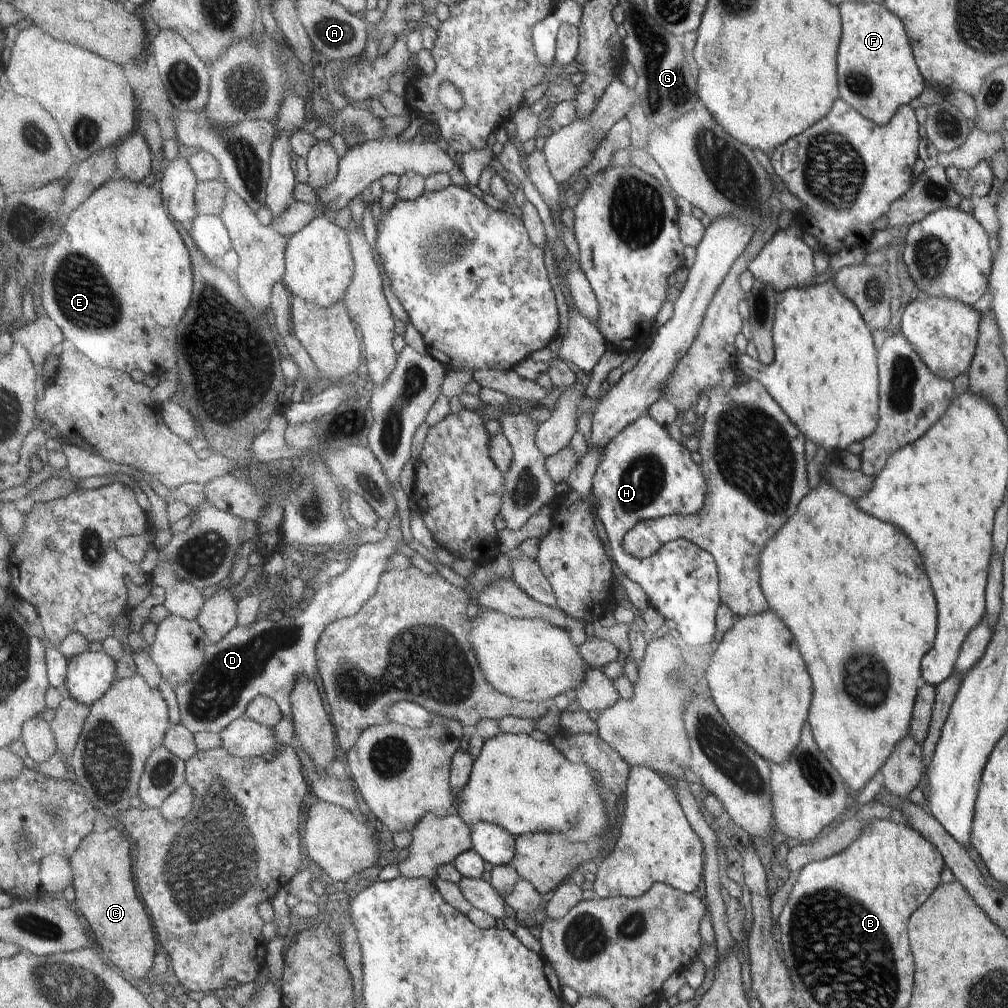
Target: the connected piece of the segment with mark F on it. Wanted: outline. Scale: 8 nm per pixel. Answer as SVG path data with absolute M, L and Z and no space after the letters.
M841 2L838 13L841 30L837 44L839 99L869 122L885 126L899 106L907 105L927 87L914 63L904 25L883 3Z

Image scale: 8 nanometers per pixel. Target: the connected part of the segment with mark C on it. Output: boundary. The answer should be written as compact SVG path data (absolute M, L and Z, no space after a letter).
M120 830L92 832L70 858L74 872L76 902L74 907L84 918L104 954L127 974L143 981L151 975L157 938L145 906L137 896L133 882L131 844Z

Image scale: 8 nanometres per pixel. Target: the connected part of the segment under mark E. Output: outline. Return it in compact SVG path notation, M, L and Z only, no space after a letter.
M113 177L107 184L104 184L91 194L91 198L77 210L73 211L64 224L62 232L57 236L57 240L46 248L44 253L43 267L43 294L42 307L49 318L57 323L66 339L69 339L89 360L103 368L112 368L121 372L131 374L135 371L145 372L145 374L163 374L165 370L177 370L177 324L181 322L183 314L187 312L191 298L193 298L193 288L195 288L194 266L187 248L186 241L183 240L182 233L179 232L165 208L165 201L162 198L161 189L155 186L146 186L145 183L137 182L127 178Z

